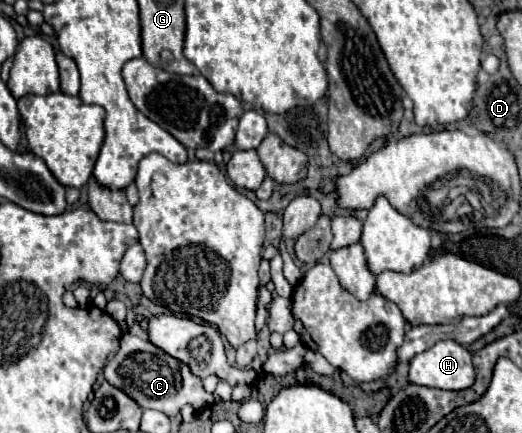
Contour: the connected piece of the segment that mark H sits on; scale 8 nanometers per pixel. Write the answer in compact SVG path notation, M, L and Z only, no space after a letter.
M441 339L411 359L409 379L435 389L467 389L475 381L471 353L453 339Z

